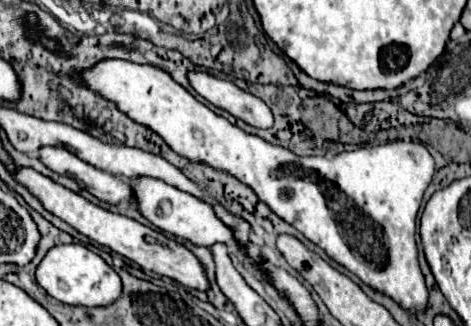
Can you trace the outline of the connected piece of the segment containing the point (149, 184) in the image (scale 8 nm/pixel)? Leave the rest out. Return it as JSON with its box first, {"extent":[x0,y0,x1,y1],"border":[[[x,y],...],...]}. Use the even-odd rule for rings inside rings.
{"extent":[133,176,247,258],"border":[[[139,176],[135,182],[133,182],[133,198],[135,198],[135,204],[139,208],[139,212],[153,224],[157,226],[159,230],[163,232],[169,232],[173,236],[179,236],[179,238],[185,238],[189,240],[191,244],[195,246],[205,246],[205,248],[211,248],[213,244],[225,244],[229,250],[237,250],[241,256],[247,258],[245,254],[245,246],[233,236],[233,230],[229,226],[225,226],[211,204],[207,204],[205,200],[189,194],[189,192],[183,192],[175,186],[169,186],[165,184],[163,180],[159,178],[151,178],[151,176]]]}

